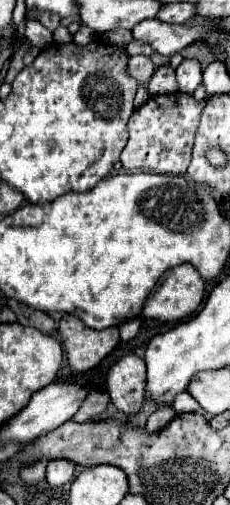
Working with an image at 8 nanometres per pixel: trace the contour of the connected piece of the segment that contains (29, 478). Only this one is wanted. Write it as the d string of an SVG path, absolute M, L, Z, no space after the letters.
M39 458L39 462L35 464L27 464L25 468L21 468L21 478L27 484L37 484L39 480L45 478L45 468L47 468L47 460Z

